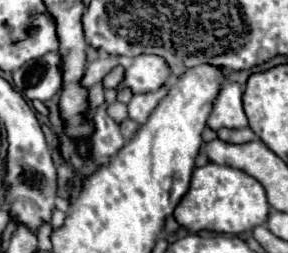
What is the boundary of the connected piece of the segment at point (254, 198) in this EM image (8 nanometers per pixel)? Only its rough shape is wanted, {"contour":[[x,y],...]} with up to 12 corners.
{"contour":[[209,162],[173,216],[189,232],[241,234],[267,222],[255,178]]}

